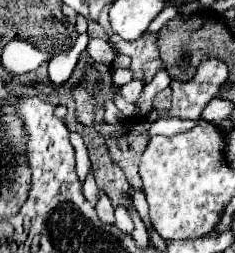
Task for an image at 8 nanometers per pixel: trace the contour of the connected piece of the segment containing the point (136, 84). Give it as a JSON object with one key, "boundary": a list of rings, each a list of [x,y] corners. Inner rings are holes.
{"boundary":[[[133,79],[131,83],[127,83],[127,85],[121,87],[121,95],[125,97],[125,101],[135,103],[137,97],[141,95],[141,91],[143,91],[143,85],[145,85],[145,83],[143,83],[141,79]]]}

